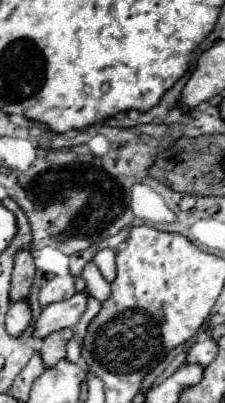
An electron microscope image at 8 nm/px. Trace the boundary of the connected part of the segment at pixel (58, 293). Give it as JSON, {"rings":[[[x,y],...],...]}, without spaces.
{"rings":[[[67,274],[67,276],[53,276],[45,282],[45,286],[39,292],[39,302],[41,306],[47,306],[51,302],[57,300],[65,300],[71,298],[75,294],[75,276]]]}

